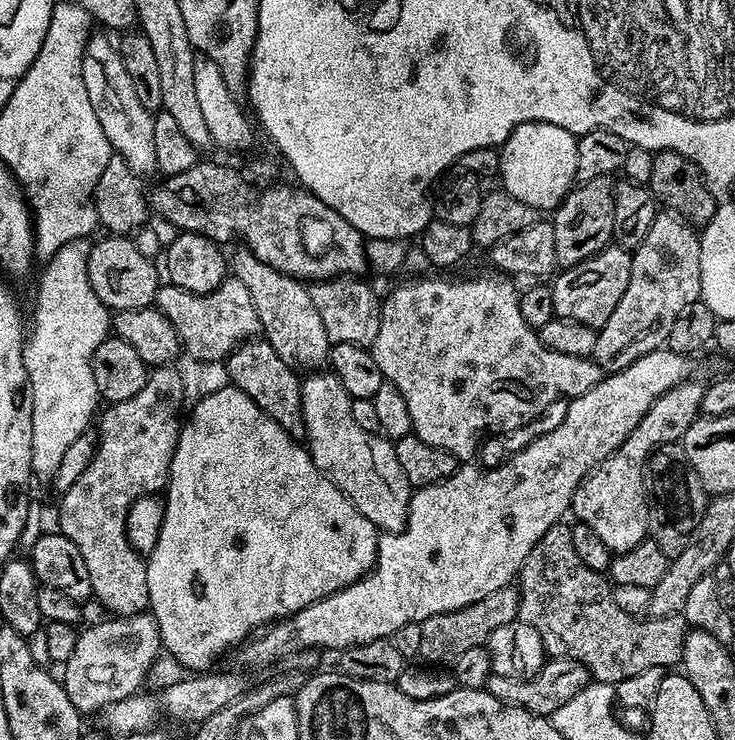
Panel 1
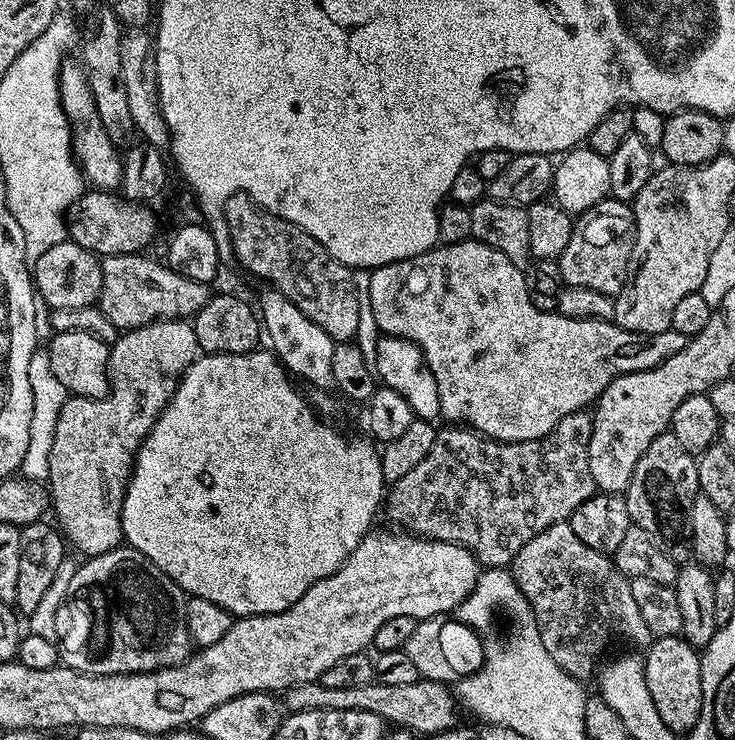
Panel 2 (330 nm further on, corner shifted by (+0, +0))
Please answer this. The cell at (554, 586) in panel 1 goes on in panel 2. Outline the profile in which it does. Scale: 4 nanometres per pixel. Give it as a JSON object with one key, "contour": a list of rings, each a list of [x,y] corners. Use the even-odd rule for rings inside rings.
{"contour":[[[567,522],[551,524],[542,530],[542,534],[530,538],[530,542],[526,542],[526,546],[522,546],[522,550],[518,550],[512,559],[510,571],[516,585],[526,596],[526,602],[530,602],[535,619],[539,616],[642,616],[634,603],[628,577],[617,570],[615,563],[605,553],[590,550],[586,542],[581,542]]]}

